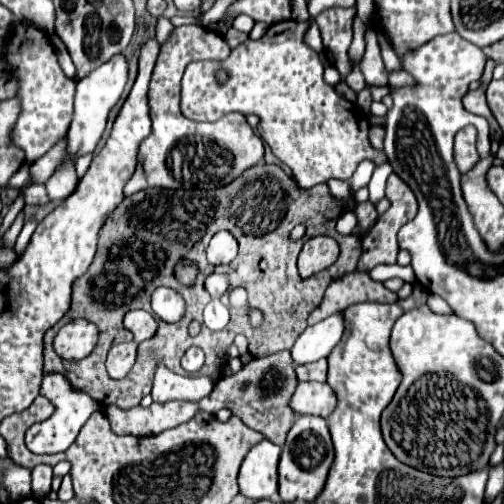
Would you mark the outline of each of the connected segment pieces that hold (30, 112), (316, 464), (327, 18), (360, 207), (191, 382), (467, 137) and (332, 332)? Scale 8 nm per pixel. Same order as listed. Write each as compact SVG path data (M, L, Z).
M18 23L12 29L4 47L4 59L10 65L12 75L18 79L14 99L20 99L20 115L10 137L12 143L24 151L26 163L32 165L66 135L74 113L76 81L64 75L46 33L26 23Z
M300 415L286 437L280 455L280 465L278 465L280 499L284 503L292 503L292 501L312 503L312 499L316 499L316 495L320 495L320 491L324 489L332 459L334 459L334 447L332 447L326 419Z
M356 7L330 9L316 17L328 63L340 71L342 79L346 79L352 73L352 63L348 59L348 47L352 43L354 17L356 17Z
M364 201L364 203L356 203L354 213L356 213L356 217L358 217L358 229L360 229L358 237L362 237L362 235L366 235L366 233L374 227L374 223L378 221L378 211L376 211L376 207L374 207L370 201Z
M166 367L156 369L152 397L154 401L198 401L210 393L208 377L180 377Z
M472 125L464 127L462 133L458 133L454 139L454 161L462 173L468 171L478 161L474 143L476 143L476 129Z
M336 311L334 315L322 319L316 325L310 325L304 329L304 333L298 337L294 347L290 349L292 359L296 365L312 363L322 357L328 357L336 343L344 335L344 313Z

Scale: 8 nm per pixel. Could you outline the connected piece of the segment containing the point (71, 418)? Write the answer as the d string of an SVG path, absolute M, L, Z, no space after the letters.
M46 373L42 379L40 395L54 405L54 445L50 445L50 453L60 453L74 443L84 425L78 421L78 395L74 397L72 391L74 387L70 387L68 377L62 373Z

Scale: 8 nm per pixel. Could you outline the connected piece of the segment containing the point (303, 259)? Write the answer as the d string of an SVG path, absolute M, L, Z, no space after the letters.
M312 237L304 243L298 255L298 271L306 279L330 267L336 259L338 259L338 243L332 237Z

